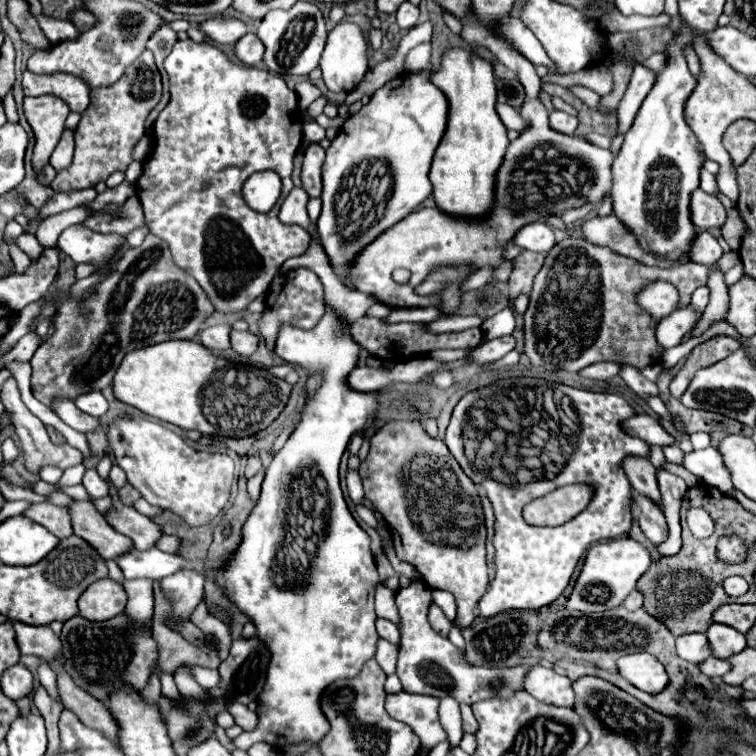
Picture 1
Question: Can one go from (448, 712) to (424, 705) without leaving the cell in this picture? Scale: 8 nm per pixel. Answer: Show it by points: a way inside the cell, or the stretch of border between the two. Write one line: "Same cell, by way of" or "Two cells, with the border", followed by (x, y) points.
Two cells, with the border (440, 699), (438, 715), (440, 718), (440, 723), (442, 724), (442, 727), (445, 729), (445, 732), (447, 733), (448, 741)

